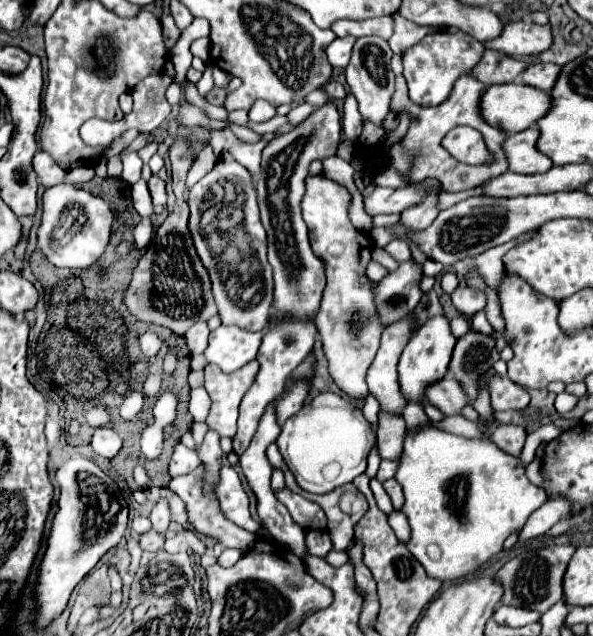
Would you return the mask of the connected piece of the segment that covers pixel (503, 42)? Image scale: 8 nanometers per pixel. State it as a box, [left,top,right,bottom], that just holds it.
[485,21,553,55]

